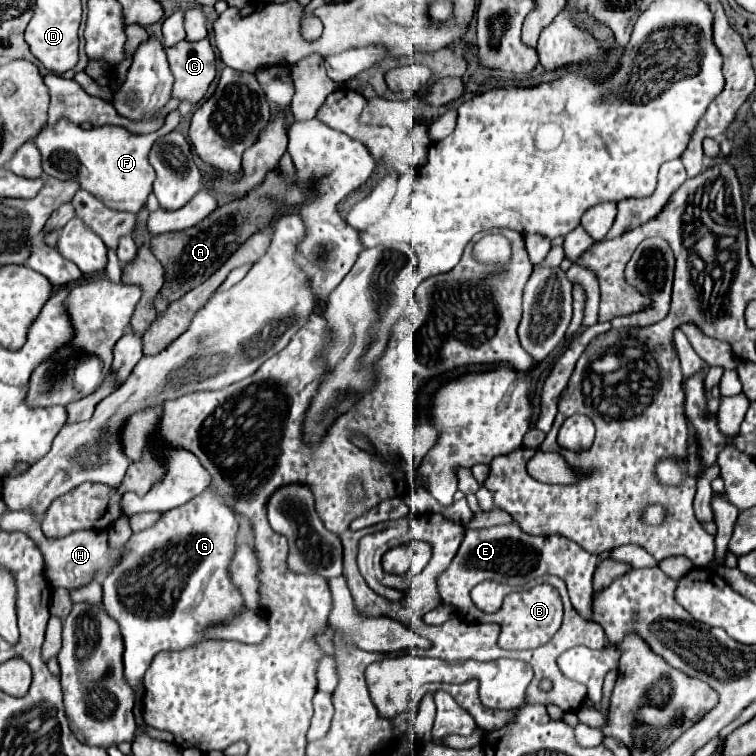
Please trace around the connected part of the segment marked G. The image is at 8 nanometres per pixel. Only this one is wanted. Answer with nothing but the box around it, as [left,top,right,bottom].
[104,489,244,687]

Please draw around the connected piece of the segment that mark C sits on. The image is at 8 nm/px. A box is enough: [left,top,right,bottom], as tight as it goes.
[168,39,216,103]

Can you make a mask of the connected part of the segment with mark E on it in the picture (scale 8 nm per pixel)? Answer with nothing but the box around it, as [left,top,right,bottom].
[436,523,598,623]

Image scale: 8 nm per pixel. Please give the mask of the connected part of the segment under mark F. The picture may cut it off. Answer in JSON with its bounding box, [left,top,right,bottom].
[34,109,180,213]

